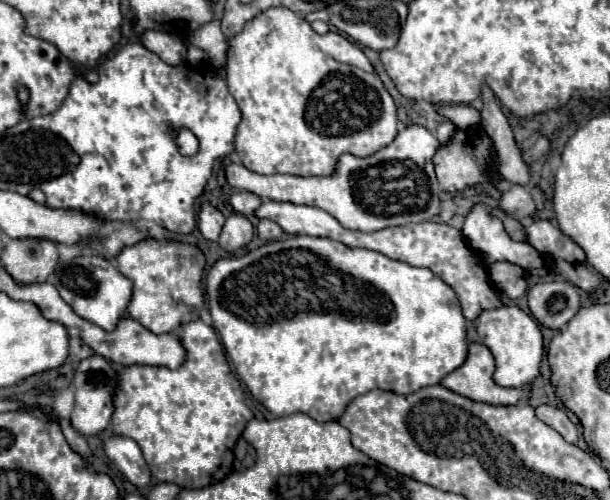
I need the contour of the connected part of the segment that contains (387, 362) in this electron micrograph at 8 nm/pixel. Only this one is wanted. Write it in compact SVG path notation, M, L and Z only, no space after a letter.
M291 236L287 240L269 242L257 250L251 250L243 256L233 256L215 262L215 266L207 274L207 300L209 312L213 318L213 328L219 332L221 342L241 376L241 380L251 390L253 398L259 400L271 414L275 416L291 416L291 414L307 414L317 422L339 420L345 406L349 402L373 388L393 390L397 394L413 394L425 386L439 384L449 372L459 368L467 358L467 338L465 338L465 318L461 314L461 304L455 292L437 278L427 268L413 268L405 262L391 260L379 252L365 248L349 248L343 242L331 238L313 238L313 236Z

